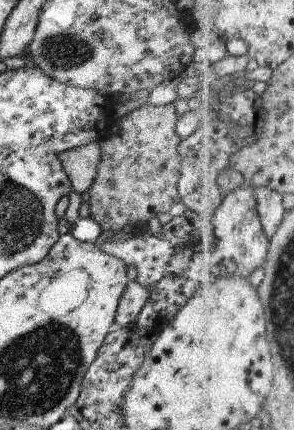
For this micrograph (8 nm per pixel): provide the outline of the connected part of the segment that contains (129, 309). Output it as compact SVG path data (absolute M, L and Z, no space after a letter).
M128 281L119 297L116 311L114 312L114 322L125 327L133 324L137 320L141 308L148 299L148 290L145 290L137 281Z

